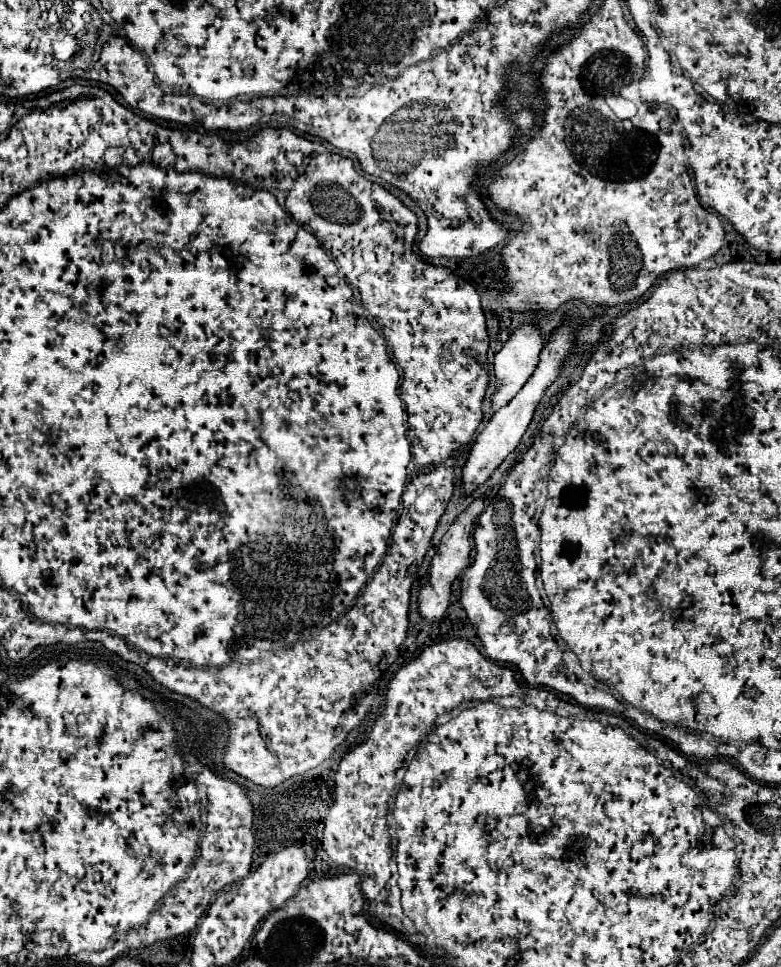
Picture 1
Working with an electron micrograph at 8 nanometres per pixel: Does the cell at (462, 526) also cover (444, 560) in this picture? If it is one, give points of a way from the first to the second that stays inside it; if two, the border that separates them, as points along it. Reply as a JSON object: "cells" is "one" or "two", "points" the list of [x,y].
{"cells":"one","points":[[454,544]]}

